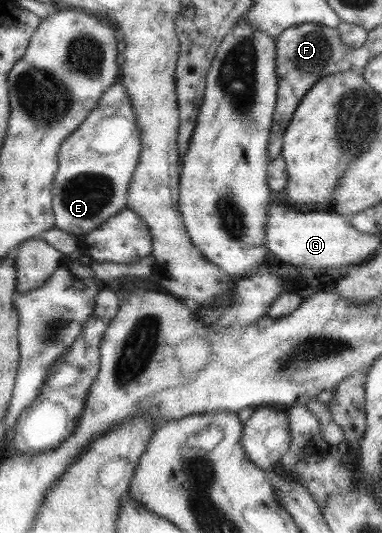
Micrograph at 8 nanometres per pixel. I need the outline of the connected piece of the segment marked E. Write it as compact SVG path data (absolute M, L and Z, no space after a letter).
M117 81L101 95L99 103L81 125L59 147L59 169L55 173L53 181L52 209L55 216L55 225L59 229L73 236L89 233L89 231L105 223L107 219L118 215L127 205L127 191L131 177L135 173L135 167L139 163L143 145L141 143L141 130L137 126L137 116L131 104L131 96L122 81Z

